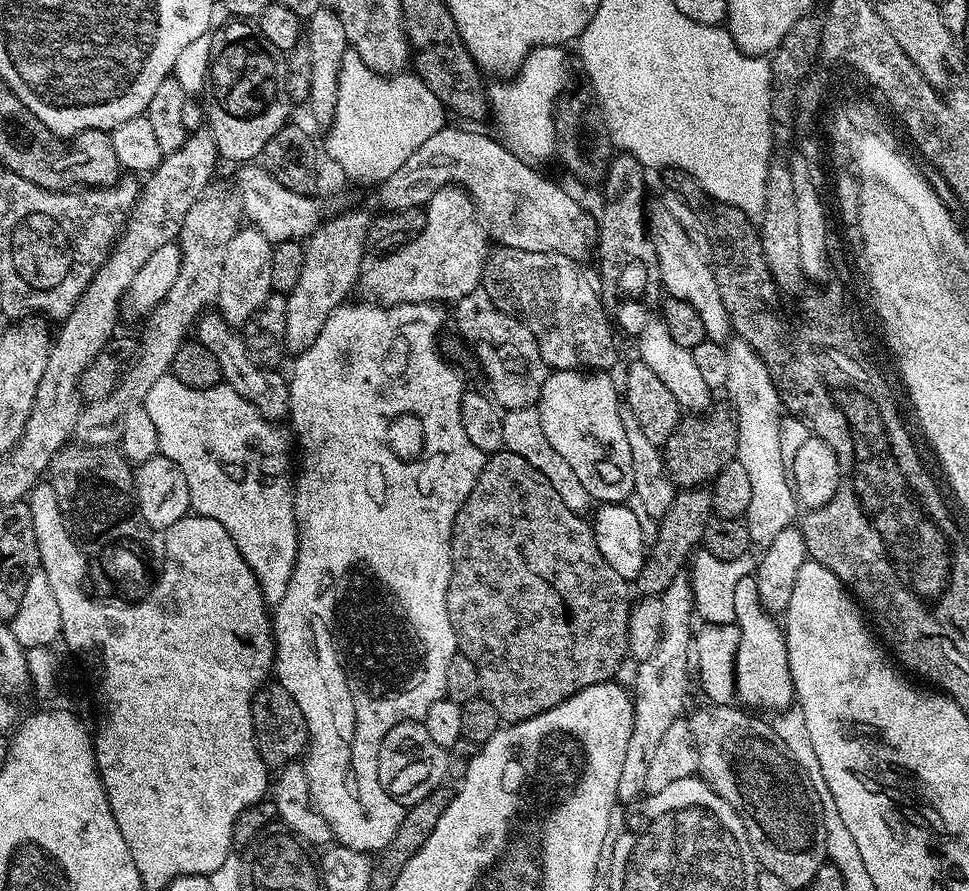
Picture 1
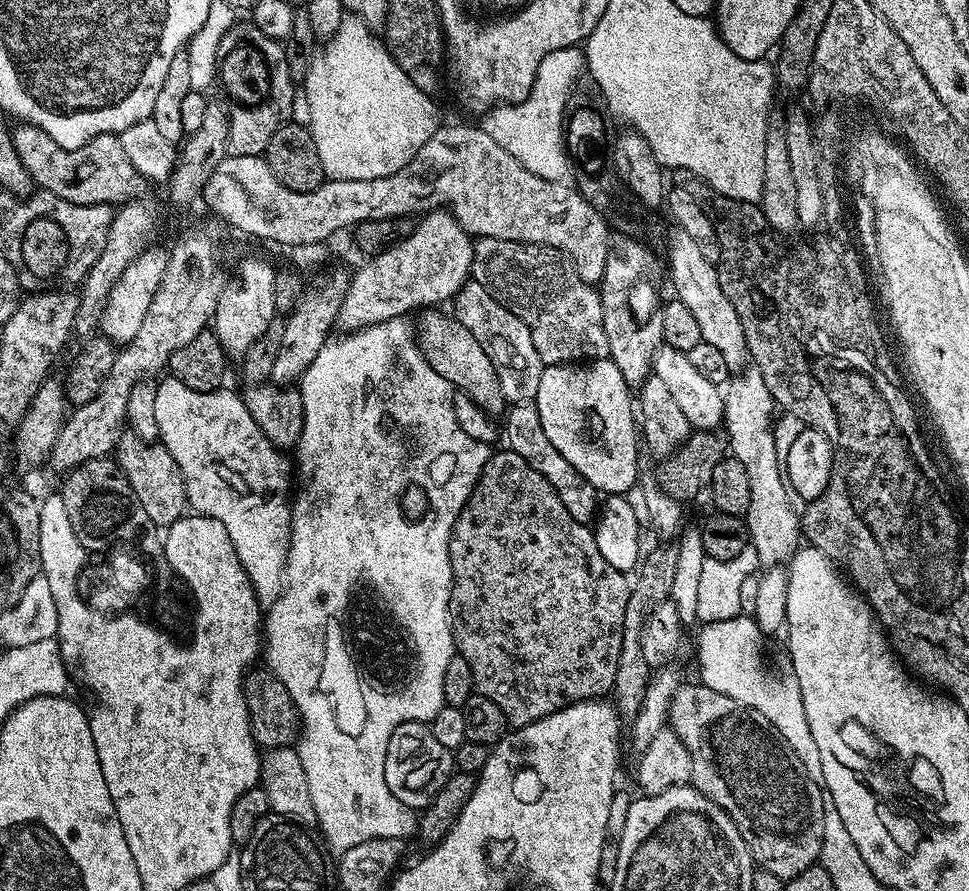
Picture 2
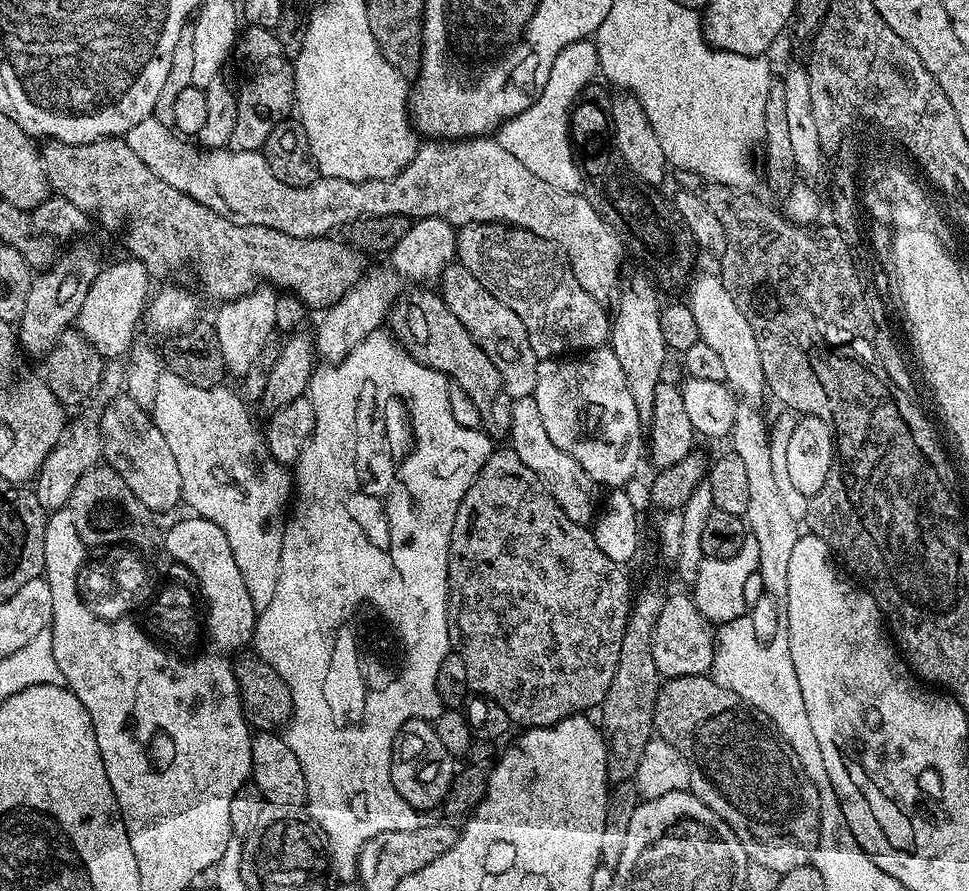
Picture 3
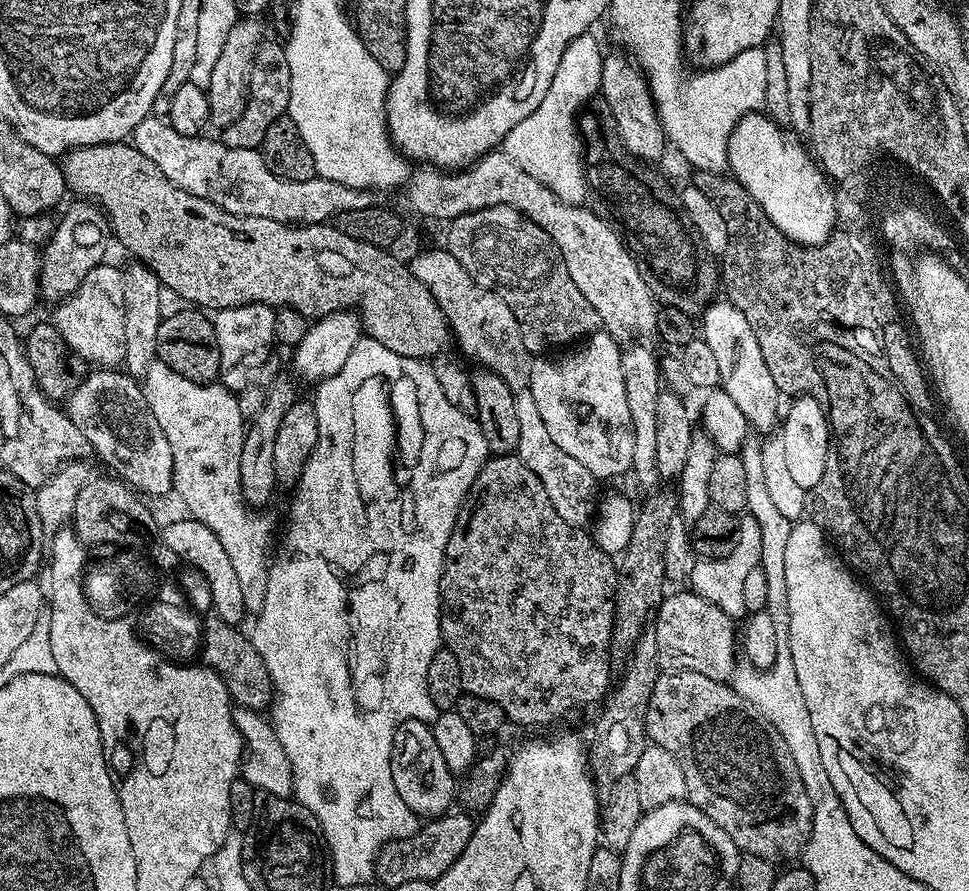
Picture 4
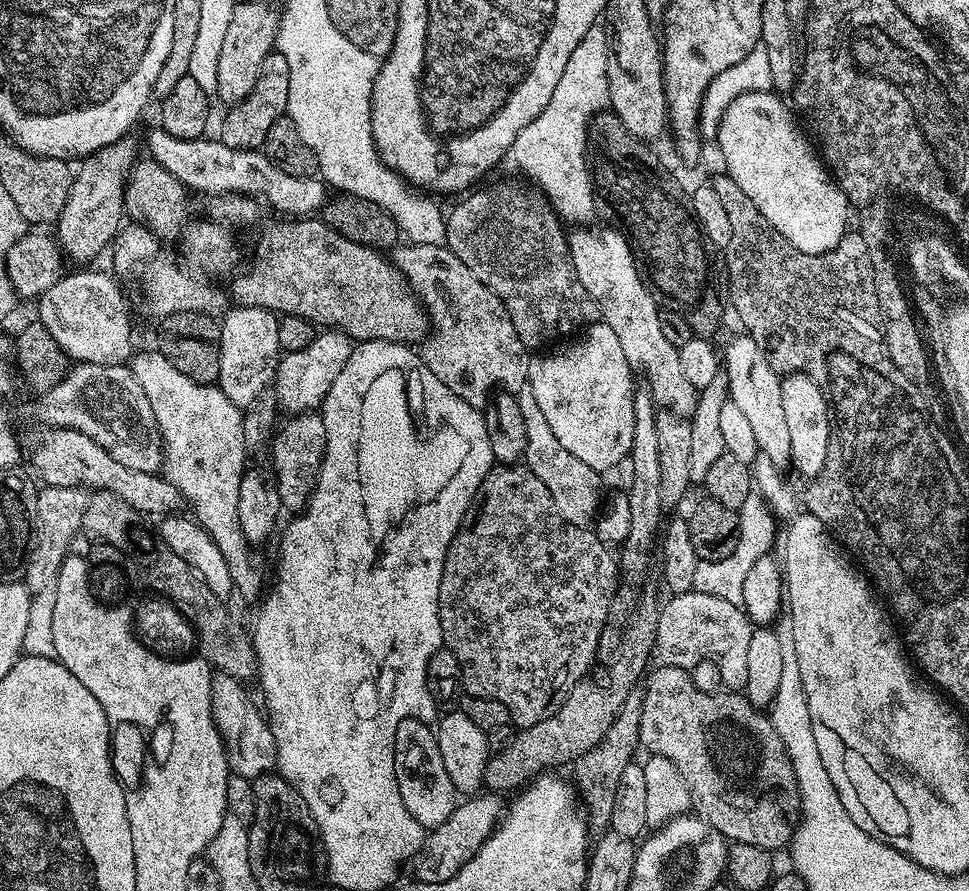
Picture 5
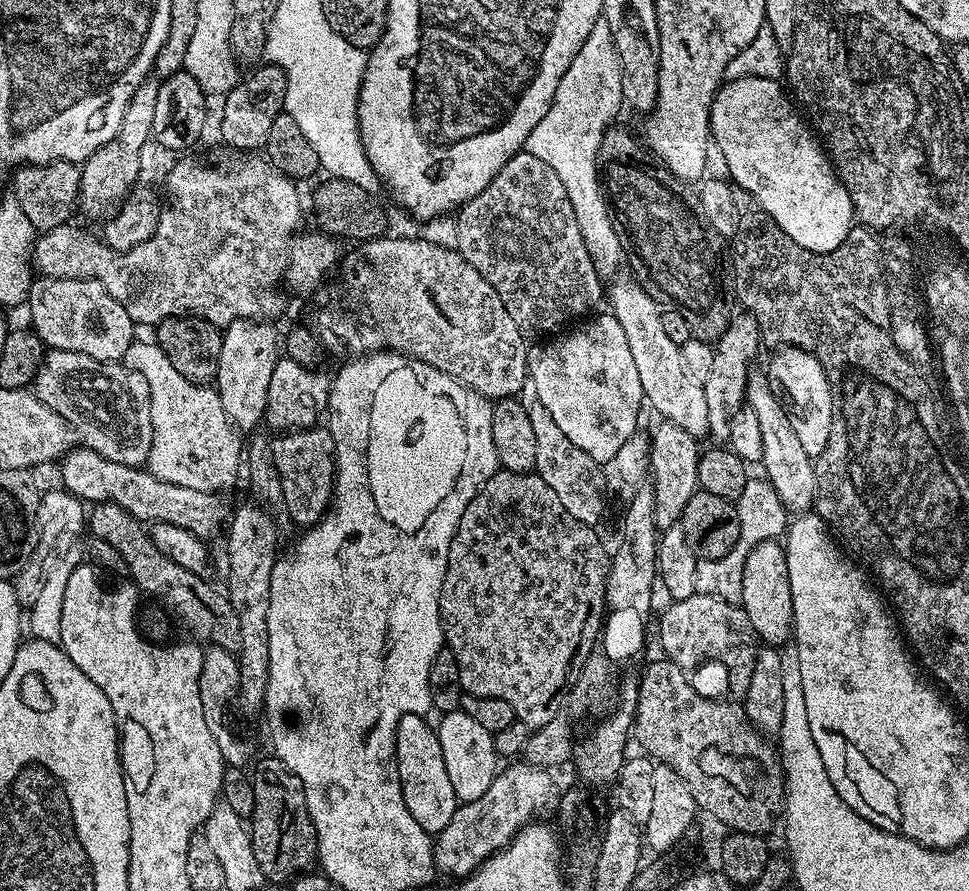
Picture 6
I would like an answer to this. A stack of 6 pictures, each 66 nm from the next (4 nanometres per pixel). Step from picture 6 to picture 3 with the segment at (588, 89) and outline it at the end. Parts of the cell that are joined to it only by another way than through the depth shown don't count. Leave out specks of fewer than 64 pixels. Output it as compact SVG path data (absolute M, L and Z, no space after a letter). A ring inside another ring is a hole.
M585 38L566 46L554 58L550 66L550 78L538 94L538 98L522 114L504 121L495 133L494 139L502 146L502 150L514 154L530 174L538 174L542 182L550 182L558 190L580 192L580 176L582 168L572 157L574 145L570 135L570 113L574 105L581 99L580 91L598 76L600 59L596 53L595 43Z

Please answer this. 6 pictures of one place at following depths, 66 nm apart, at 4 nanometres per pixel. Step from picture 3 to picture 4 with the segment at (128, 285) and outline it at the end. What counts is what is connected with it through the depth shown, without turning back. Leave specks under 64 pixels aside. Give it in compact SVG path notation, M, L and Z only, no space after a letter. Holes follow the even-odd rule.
M111 262L99 264L78 286L74 295L55 305L54 323L58 334L72 351L92 366L116 366L126 350L126 314L124 313L124 273Z

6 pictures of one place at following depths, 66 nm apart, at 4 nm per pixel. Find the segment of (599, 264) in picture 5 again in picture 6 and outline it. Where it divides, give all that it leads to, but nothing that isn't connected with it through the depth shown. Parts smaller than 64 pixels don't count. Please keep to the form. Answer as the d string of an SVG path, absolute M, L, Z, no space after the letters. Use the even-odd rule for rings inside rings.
M615 280L611 281L612 289L609 292L607 289L606 300L612 303L611 315L616 316L618 322L622 322L626 342L630 345L630 354L634 357L634 367L642 381L645 401L649 405L652 403L657 417L674 422L674 426L682 426L682 430L692 436L707 437L708 411L703 383L695 380L686 370L680 346L670 342L669 335L665 333L660 317L661 305L658 306L652 301L653 293L647 287L639 288L632 280Z

